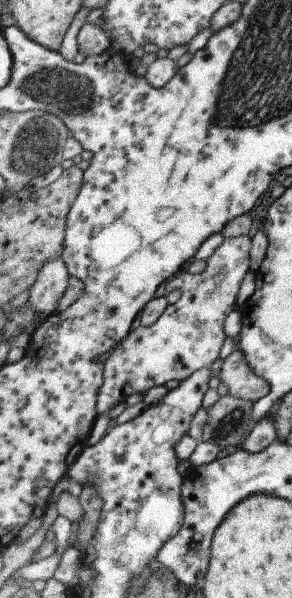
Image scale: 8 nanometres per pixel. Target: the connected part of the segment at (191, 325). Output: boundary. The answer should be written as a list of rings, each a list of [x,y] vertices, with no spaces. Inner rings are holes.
[[[249,236],[226,238],[207,262],[207,269],[202,274],[195,275],[184,270],[166,283],[164,296],[168,296],[173,290],[179,290],[181,292],[179,300],[169,304],[165,313],[152,326],[137,323],[128,338],[110,355],[108,363],[103,368],[103,374],[105,374],[103,386],[97,390],[97,415],[105,412],[109,414],[109,410],[114,406],[125,403],[127,397],[144,396],[151,388],[165,386],[170,380],[184,383],[196,372],[203,368],[211,368],[217,359],[225,356],[231,343],[225,332],[225,320],[228,320],[229,314],[238,308],[237,294],[241,290],[241,284],[251,264],[251,248],[253,248],[251,239]]]

